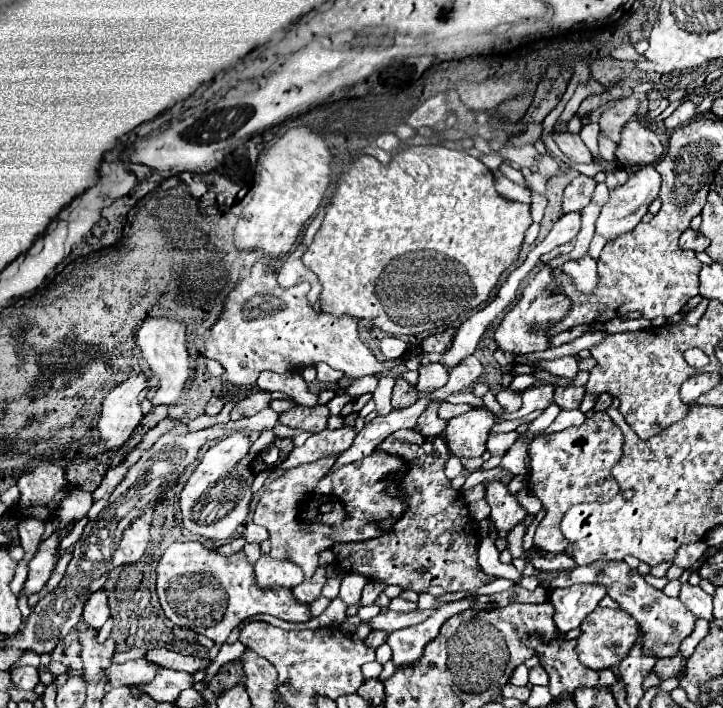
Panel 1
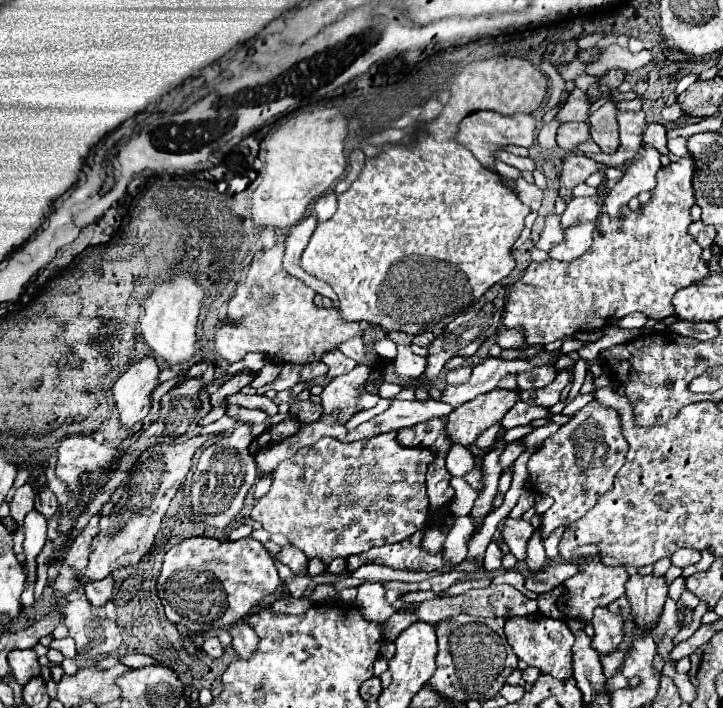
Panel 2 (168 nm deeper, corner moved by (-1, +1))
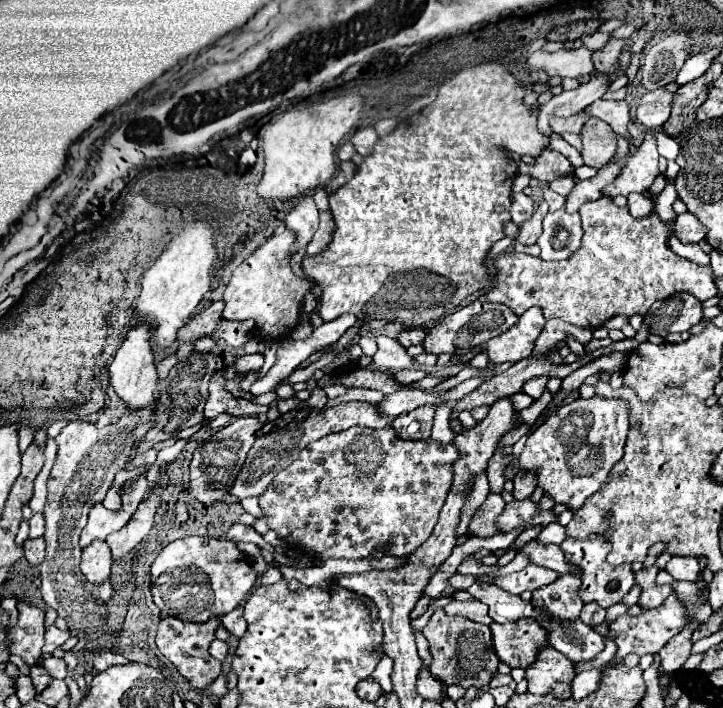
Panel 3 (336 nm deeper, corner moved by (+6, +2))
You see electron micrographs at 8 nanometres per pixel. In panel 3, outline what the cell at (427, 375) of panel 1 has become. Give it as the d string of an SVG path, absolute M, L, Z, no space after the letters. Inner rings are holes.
M377 337L379 351L373 355L373 363L381 371L401 371L413 365L413 359L407 355L407 349L391 337Z

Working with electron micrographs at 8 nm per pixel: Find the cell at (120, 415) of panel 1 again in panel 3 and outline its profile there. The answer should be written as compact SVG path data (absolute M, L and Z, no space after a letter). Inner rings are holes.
M139 323L135 329L127 333L121 349L117 351L113 363L109 365L109 383L115 389L115 393L119 395L119 399L125 401L125 405L131 409L143 409L155 403L157 371L155 371L155 359L153 359L153 351L149 345L149 337L151 333L147 331L147 327Z

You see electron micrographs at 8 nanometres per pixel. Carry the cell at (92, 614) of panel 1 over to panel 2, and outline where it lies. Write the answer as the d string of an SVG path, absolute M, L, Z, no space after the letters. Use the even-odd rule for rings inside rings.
M106 576L104 580L96 580L96 582L86 582L84 590L86 590L88 600L94 606L104 606L112 596L112 584L114 584L112 576Z

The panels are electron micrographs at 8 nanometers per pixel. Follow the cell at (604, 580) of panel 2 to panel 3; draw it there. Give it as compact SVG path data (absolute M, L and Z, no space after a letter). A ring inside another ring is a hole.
M593 535L591 539L585 541L575 541L575 539L565 539L561 543L561 549L565 553L567 563L577 565L579 573L577 577L581 579L581 589L579 589L579 597L583 599L583 603L599 603L603 609L619 603L623 599L623 595L635 585L635 573L631 571L631 567L611 567L605 557L611 551L611 547L607 547L605 539L599 539L599 535Z

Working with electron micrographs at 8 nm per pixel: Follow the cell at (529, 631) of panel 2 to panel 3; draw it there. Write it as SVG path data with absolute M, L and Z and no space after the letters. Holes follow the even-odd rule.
M519 619L515 623L491 623L493 645L499 659L511 667L531 667L541 651L549 645L549 631L533 619Z

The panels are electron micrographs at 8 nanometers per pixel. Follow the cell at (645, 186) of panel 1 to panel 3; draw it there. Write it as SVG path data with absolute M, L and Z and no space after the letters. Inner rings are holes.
M647 133L641 147L631 157L627 157L625 167L621 169L615 183L611 183L611 187L607 187L605 195L615 197L615 195L629 195L629 191L649 189L653 185L655 177L659 175L657 159L659 159L659 153L657 153L657 145L655 145L655 137L653 137L653 133Z

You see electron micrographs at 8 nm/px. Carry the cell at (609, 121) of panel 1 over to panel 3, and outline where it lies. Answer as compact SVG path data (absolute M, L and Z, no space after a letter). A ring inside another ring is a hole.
M587 117L583 131L581 131L581 139L583 139L583 161L585 165L591 167L603 167L615 153L617 149L617 135L613 133L609 123L603 123L597 117Z

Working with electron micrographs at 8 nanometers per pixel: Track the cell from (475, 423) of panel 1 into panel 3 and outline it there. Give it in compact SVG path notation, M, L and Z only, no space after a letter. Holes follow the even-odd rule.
M545 355L521 359L511 369L495 375L493 379L485 381L481 387L477 387L469 395L465 395L461 401L457 401L453 411L461 413L461 411L473 411L483 405L491 407L495 401L519 393L523 383L535 375L549 375L549 377L563 379L563 377L571 375L575 369L577 369L575 365L553 365L551 361L545 359Z

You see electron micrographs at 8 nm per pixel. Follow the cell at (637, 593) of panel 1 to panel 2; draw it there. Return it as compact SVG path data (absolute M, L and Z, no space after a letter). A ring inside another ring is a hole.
M554 564L554 566L546 566L538 572L532 572L524 578L524 586L526 590L530 592L536 592L536 594L542 594L542 592L550 592L554 590L556 586L564 584L566 578L574 576L578 572L578 568L574 564Z

